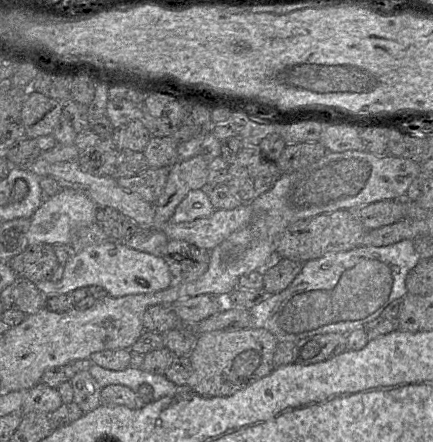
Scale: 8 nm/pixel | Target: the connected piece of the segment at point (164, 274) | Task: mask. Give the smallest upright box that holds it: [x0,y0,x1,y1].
[34,240,175,297]

